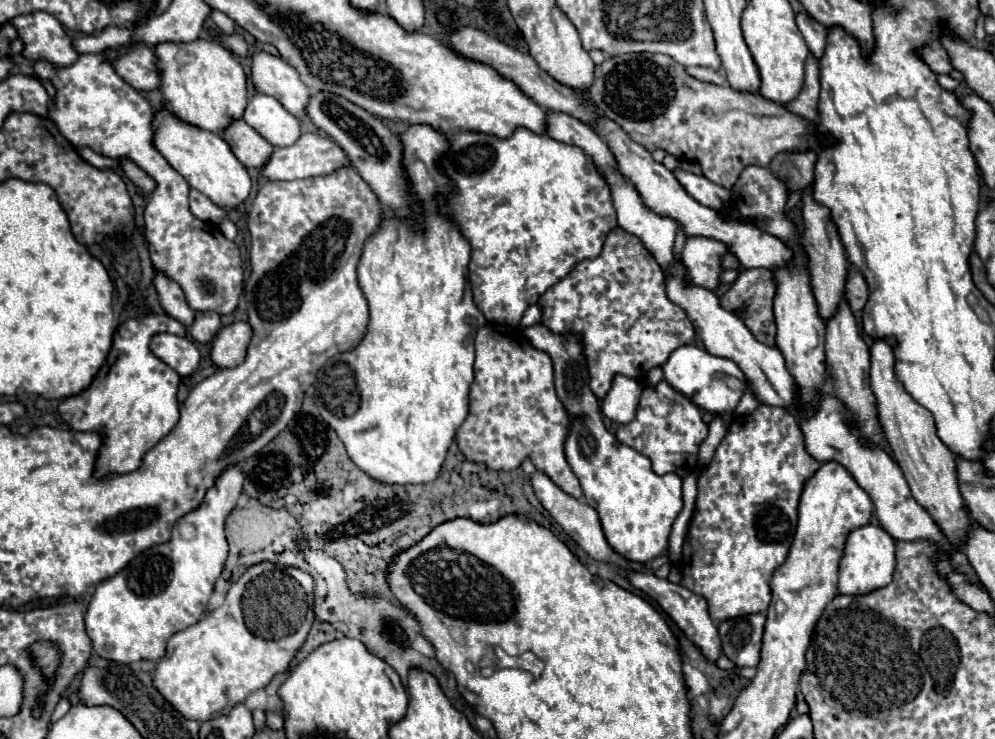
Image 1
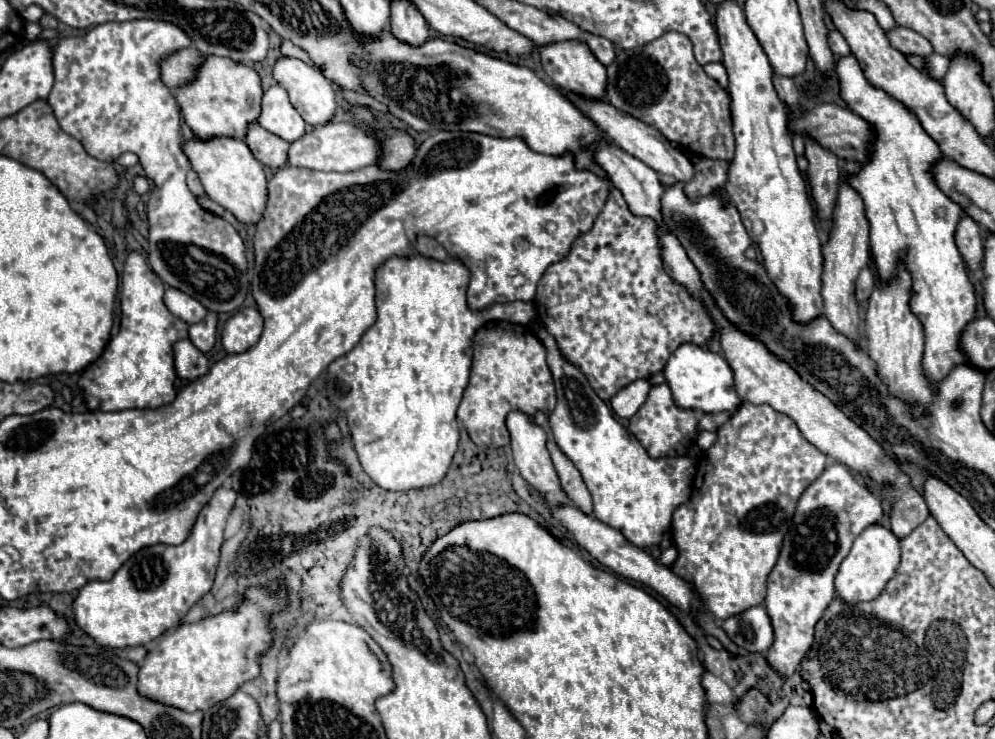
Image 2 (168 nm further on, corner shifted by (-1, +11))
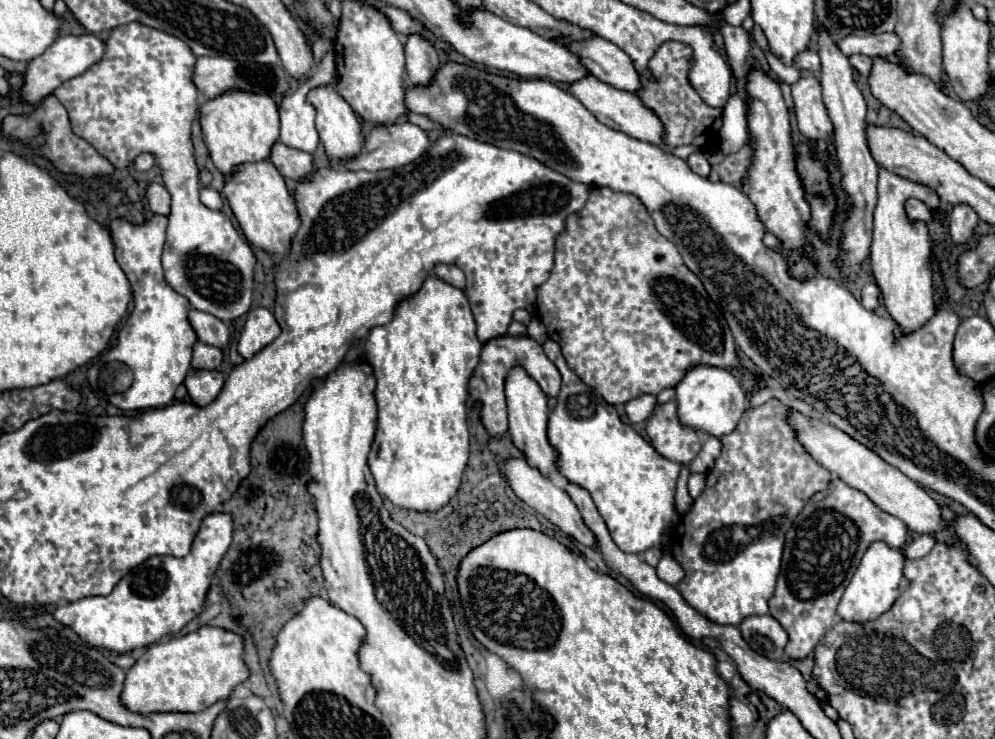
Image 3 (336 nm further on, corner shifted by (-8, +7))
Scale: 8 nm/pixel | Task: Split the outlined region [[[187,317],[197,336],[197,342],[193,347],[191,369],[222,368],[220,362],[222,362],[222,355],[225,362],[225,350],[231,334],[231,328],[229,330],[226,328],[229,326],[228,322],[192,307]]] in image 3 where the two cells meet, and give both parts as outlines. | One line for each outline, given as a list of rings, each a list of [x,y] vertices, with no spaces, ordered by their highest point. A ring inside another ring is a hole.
[[[192,307],[188,311],[187,317],[190,325],[192,325],[192,329],[194,329],[197,340],[226,350],[231,334],[231,328],[229,330],[226,328],[226,326],[229,326],[228,322]]]
[[[197,340],[193,347],[191,369],[204,368],[206,370],[216,370],[222,368],[220,362],[225,362],[225,350],[212,346],[207,342]]]

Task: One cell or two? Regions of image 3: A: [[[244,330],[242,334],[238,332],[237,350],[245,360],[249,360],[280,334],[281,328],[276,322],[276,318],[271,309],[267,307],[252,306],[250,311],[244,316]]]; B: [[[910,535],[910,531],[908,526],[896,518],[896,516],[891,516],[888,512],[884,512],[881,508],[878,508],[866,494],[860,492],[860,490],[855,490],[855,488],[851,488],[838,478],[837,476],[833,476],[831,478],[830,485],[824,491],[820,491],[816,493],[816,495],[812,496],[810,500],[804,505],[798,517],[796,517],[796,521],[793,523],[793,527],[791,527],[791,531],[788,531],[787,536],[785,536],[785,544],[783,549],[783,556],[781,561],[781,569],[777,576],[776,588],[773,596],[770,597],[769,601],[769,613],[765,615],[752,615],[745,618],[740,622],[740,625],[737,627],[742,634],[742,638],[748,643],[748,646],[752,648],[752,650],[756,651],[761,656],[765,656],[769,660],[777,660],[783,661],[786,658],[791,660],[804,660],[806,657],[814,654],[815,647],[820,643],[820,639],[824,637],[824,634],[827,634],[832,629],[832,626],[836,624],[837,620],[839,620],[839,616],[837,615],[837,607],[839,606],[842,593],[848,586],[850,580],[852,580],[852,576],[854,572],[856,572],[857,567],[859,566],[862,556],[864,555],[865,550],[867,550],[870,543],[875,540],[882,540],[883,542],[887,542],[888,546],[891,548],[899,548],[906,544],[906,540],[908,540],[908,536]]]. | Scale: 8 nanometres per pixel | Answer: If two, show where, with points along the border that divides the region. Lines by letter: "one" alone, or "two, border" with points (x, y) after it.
A: one
B: two, border (768, 613), (787, 634), (787, 642), (784, 646), (786, 657)

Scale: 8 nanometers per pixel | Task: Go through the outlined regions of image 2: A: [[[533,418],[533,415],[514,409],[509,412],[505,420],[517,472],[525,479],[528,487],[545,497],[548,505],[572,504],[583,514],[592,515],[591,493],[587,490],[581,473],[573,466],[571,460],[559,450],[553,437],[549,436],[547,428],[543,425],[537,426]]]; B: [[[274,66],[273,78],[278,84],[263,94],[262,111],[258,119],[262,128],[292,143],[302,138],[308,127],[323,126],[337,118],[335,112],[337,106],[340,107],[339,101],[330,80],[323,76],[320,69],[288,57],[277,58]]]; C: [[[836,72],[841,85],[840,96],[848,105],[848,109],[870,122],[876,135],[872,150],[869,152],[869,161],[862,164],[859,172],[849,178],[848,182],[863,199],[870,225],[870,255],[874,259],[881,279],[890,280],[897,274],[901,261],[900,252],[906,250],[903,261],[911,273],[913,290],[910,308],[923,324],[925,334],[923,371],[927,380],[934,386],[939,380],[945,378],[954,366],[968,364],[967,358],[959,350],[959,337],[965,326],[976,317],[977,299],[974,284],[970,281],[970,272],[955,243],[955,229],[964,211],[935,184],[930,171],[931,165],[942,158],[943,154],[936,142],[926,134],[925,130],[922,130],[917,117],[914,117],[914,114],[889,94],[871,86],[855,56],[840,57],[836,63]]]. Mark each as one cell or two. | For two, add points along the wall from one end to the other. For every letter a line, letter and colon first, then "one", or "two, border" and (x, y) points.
A: two, border (549, 436), (546, 441), (547, 449), (560, 487), (570, 503)
B: two, border (278, 84), (286, 91), (292, 107), (308, 126)
C: one

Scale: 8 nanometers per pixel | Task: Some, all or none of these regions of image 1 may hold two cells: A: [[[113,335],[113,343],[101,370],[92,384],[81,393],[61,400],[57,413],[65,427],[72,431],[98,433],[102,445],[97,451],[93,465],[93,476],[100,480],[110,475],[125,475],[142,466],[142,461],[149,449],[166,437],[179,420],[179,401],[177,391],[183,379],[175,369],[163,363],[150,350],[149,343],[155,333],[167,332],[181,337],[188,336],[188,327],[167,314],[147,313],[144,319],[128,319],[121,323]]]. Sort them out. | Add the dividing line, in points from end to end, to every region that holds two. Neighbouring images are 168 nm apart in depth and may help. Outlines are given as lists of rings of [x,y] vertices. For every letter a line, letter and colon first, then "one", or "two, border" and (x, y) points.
A: one

